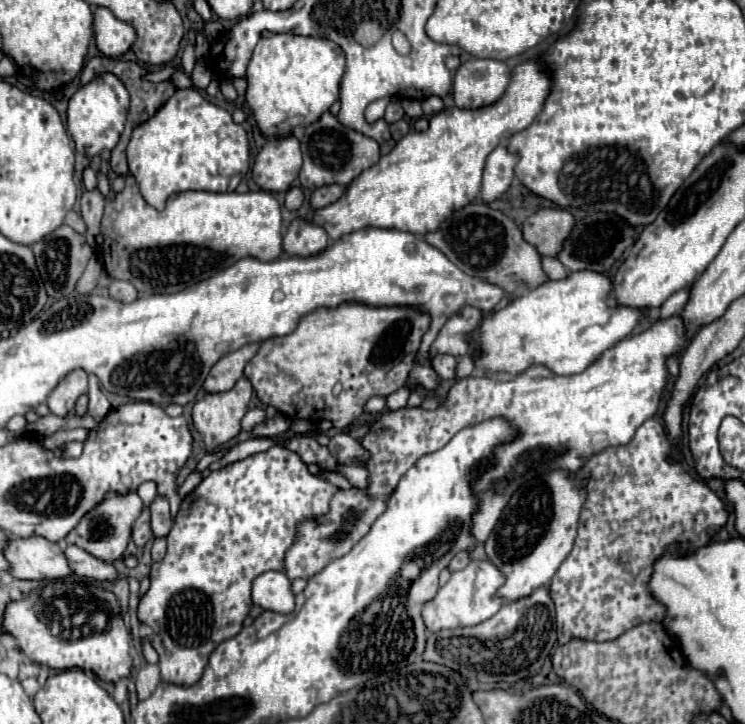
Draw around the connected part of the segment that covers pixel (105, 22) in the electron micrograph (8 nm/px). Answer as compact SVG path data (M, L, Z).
M97 7L95 39L97 39L97 47L103 51L103 55L121 57L123 53L127 53L133 47L137 35L129 23L113 17L113 13L107 7Z

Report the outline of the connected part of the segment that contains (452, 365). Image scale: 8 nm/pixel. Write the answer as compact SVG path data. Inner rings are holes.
M437 355L437 357L433 357L431 365L439 373L439 377L443 377L443 379L455 379L457 359L453 355Z

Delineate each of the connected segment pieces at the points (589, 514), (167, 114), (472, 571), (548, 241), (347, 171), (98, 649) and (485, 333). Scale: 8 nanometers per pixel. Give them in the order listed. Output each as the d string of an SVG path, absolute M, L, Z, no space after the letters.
M647 419L627 443L627 447L607 447L593 455L585 467L577 471L579 477L587 477L587 501L579 517L579 533L573 543L573 551L559 565L551 579L551 597L557 609L557 637L559 643L569 639L593 639L609 641L623 635L627 629L645 621L663 621L665 607L653 599L647 589L651 577L651 563L665 553L671 543L681 543L683 551L693 551L707 545L713 535L727 523L727 507L723 499L711 491L705 483L693 479L681 463L671 459L669 439L663 425L657 419Z
M179 89L149 123L135 127L127 161L143 199L161 211L173 193L235 191L249 171L249 141L245 129L225 109L209 103L195 89Z
M469 561L469 565L461 571L451 573L451 579L437 591L437 595L425 603L423 621L429 631L441 629L457 629L477 625L489 617L493 617L501 605L503 597L497 597L497 589L505 583L505 575L491 561Z
M539 209L523 221L523 237L541 255L557 257L573 225L575 217L565 209Z
M325 113L317 123L305 129L301 139L303 167L299 171L299 181L307 189L317 189L323 185L349 185L361 171L379 161L379 143L367 135L361 135L353 129L345 129L337 123L337 117Z
M51 581L45 589L35 589L21 601L11 601L5 609L3 627L35 663L57 671L75 667L93 671L107 683L115 683L131 675L131 633L123 623L117 597L107 589Z
M597 271L569 273L561 281L545 281L505 309L491 313L473 333L475 343L485 353L477 367L491 373L519 375L531 365L547 365L557 375L585 371L609 347L629 337L647 317L649 309L625 307L609 299L613 275Z

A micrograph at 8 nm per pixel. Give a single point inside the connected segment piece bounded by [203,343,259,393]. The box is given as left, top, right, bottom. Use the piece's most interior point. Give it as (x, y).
(228, 369)

